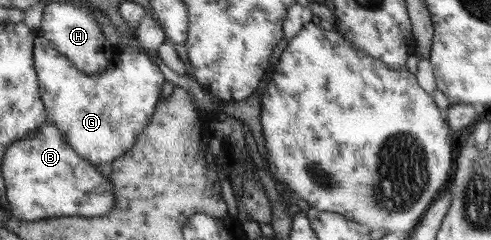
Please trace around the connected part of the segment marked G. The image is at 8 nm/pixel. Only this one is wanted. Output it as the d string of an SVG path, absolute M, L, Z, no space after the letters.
M35 35L34 61L35 69L38 71L39 90L42 92L43 103L49 116L48 122L58 128L64 140L84 160L96 167L118 160L132 148L136 143L135 138L150 122L159 102L162 85L166 81L158 65L136 46L123 46L118 54L112 56L110 65L104 72L89 75L81 71L56 46L50 46L47 38Z

